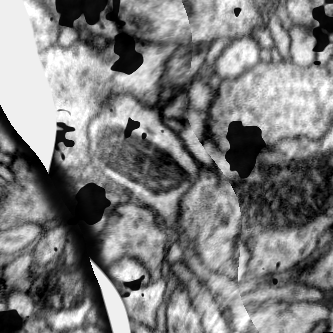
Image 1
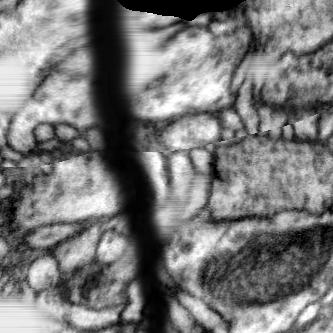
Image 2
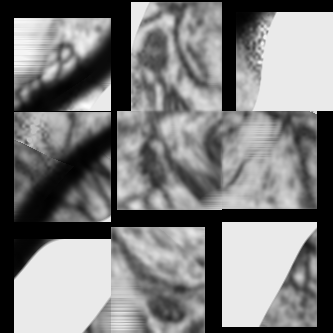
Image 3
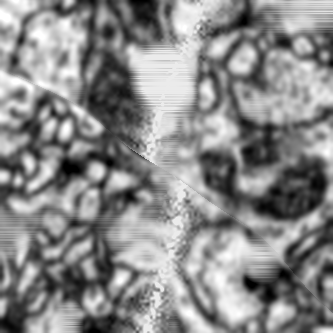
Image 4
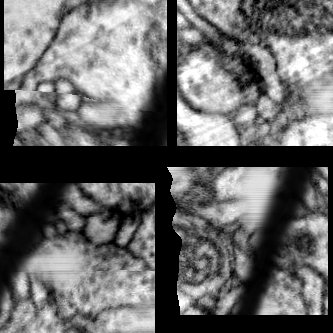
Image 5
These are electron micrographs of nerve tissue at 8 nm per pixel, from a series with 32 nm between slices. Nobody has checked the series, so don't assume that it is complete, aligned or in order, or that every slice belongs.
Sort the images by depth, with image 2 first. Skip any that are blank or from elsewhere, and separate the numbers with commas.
2, 1, 5, 3, 4

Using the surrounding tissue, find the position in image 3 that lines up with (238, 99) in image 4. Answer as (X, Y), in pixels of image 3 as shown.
(123, 232)

